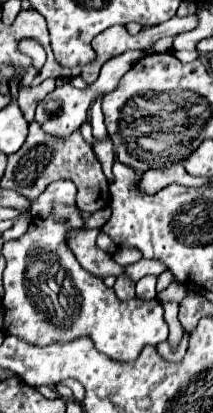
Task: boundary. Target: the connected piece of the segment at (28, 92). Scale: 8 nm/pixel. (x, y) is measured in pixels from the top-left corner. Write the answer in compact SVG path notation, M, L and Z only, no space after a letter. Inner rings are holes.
M45 80L41 82L39 86L33 86L33 88L19 88L19 96L17 96L17 104L25 116L27 122L33 120L33 114L35 114L35 108L37 104L55 88L55 80Z

